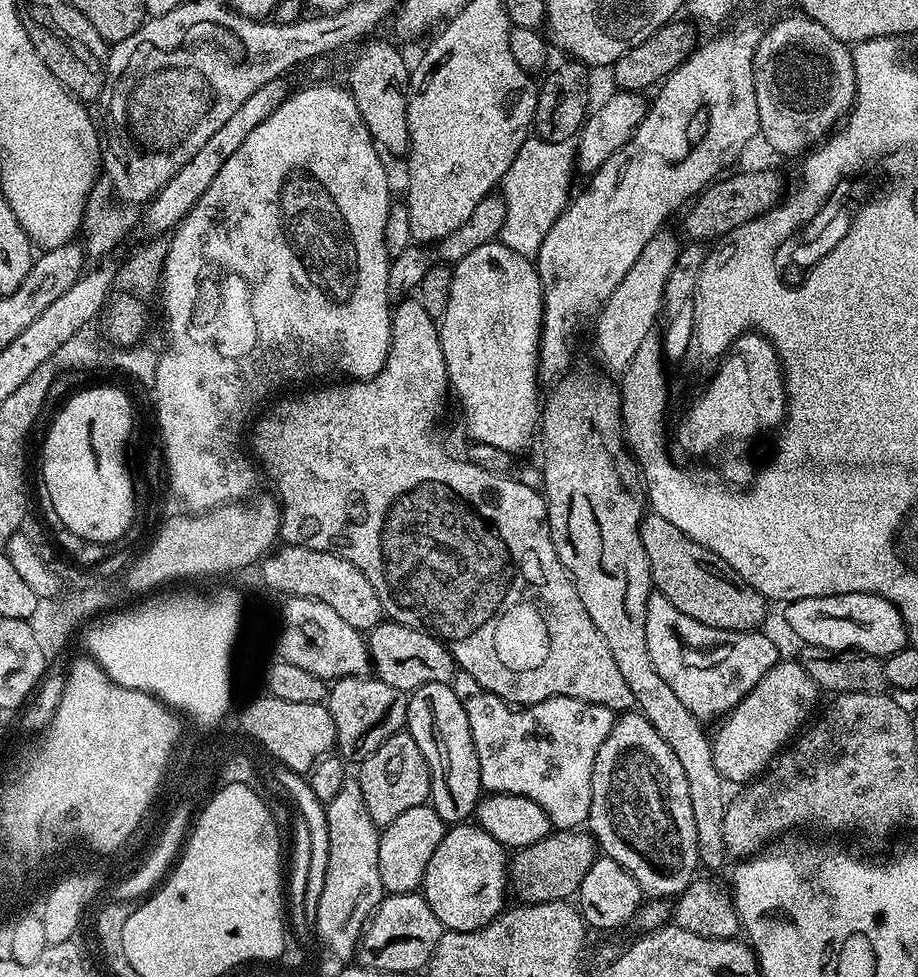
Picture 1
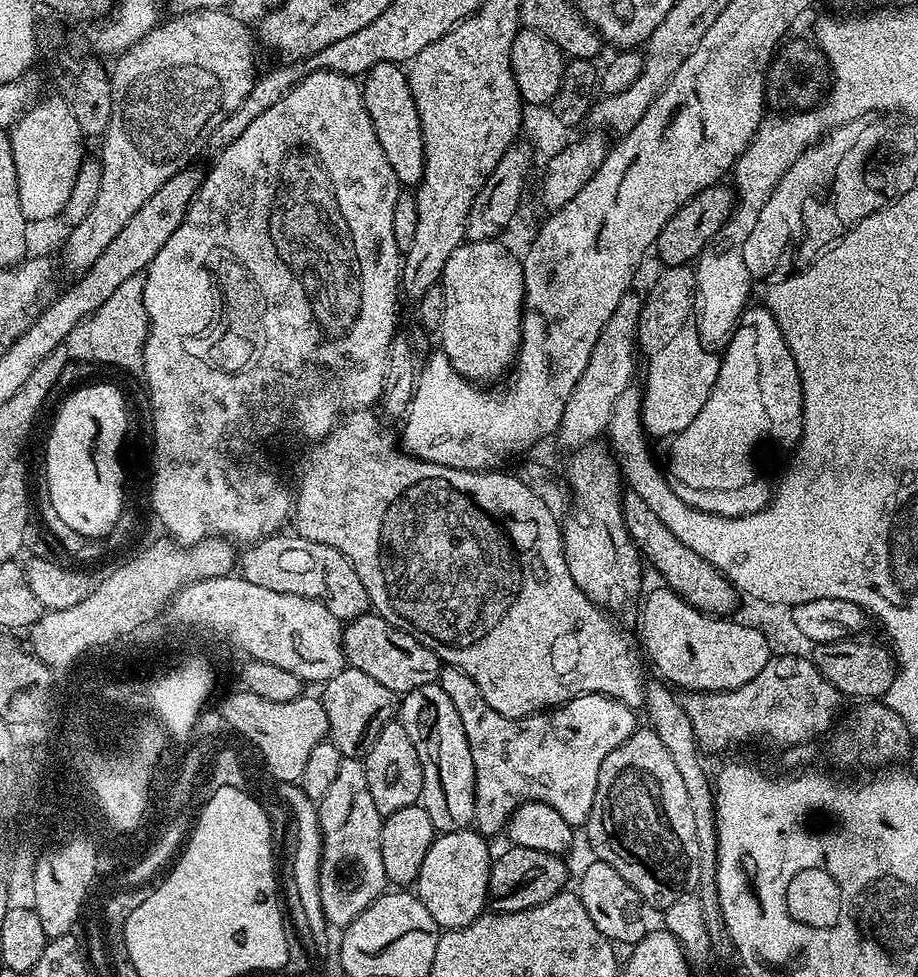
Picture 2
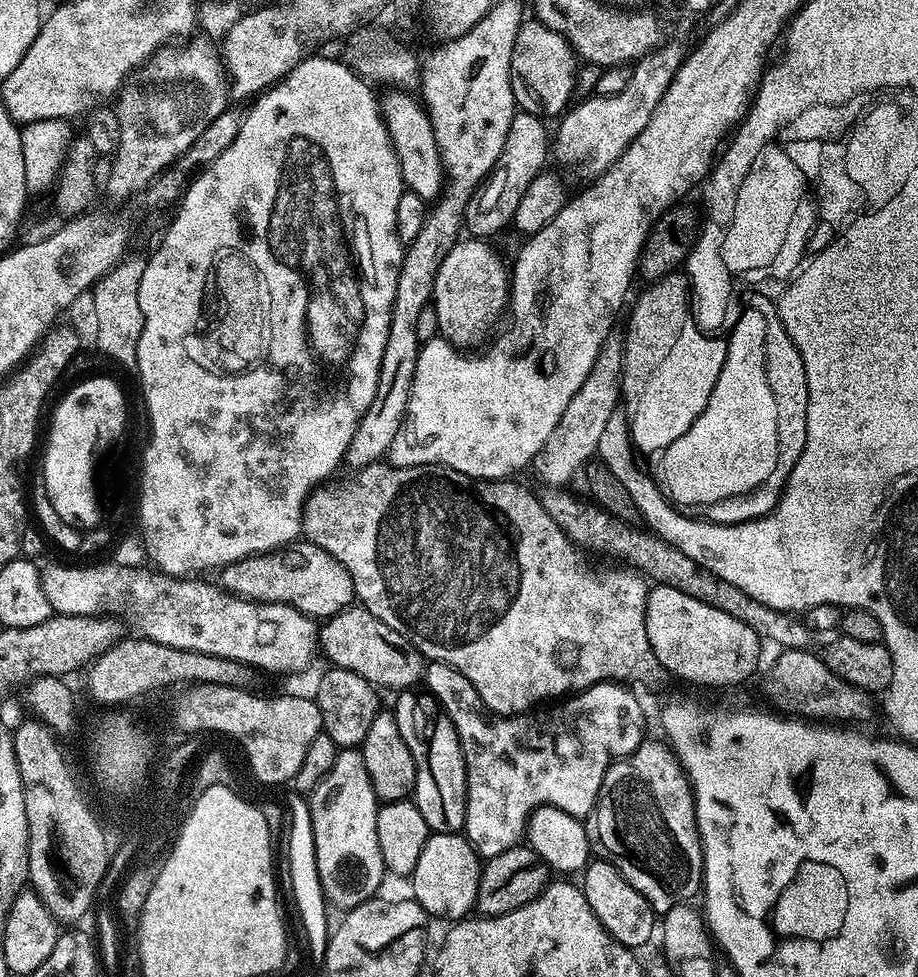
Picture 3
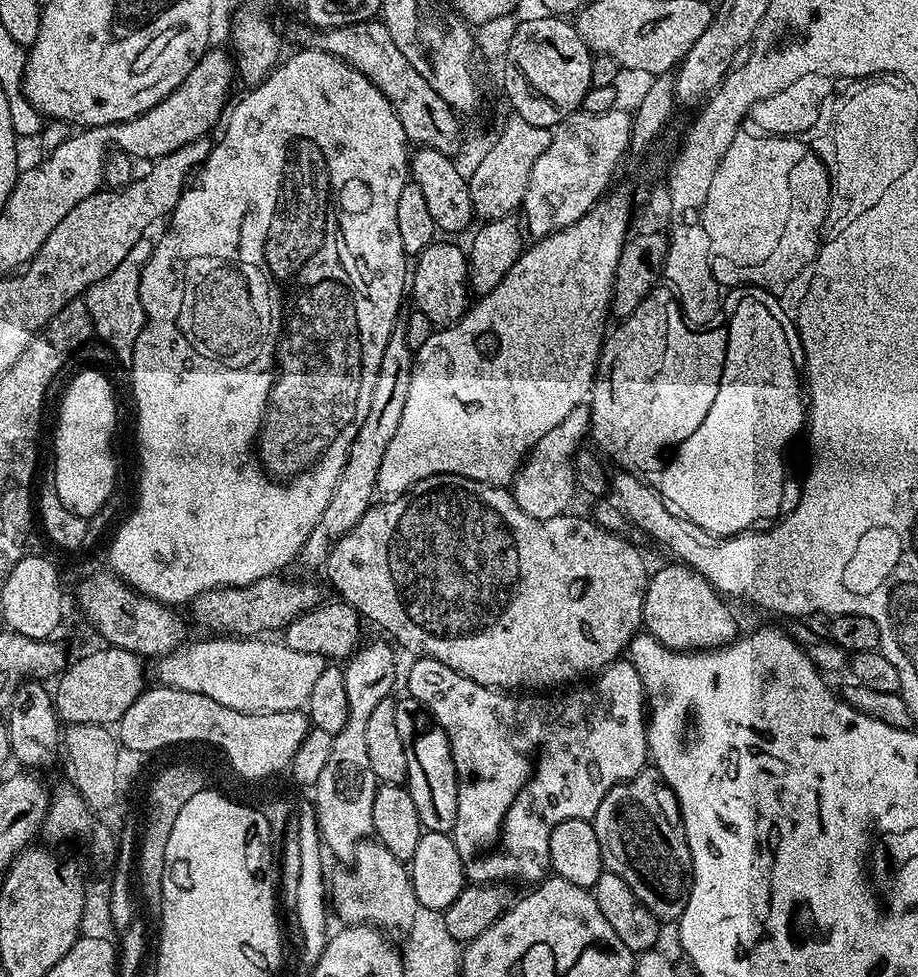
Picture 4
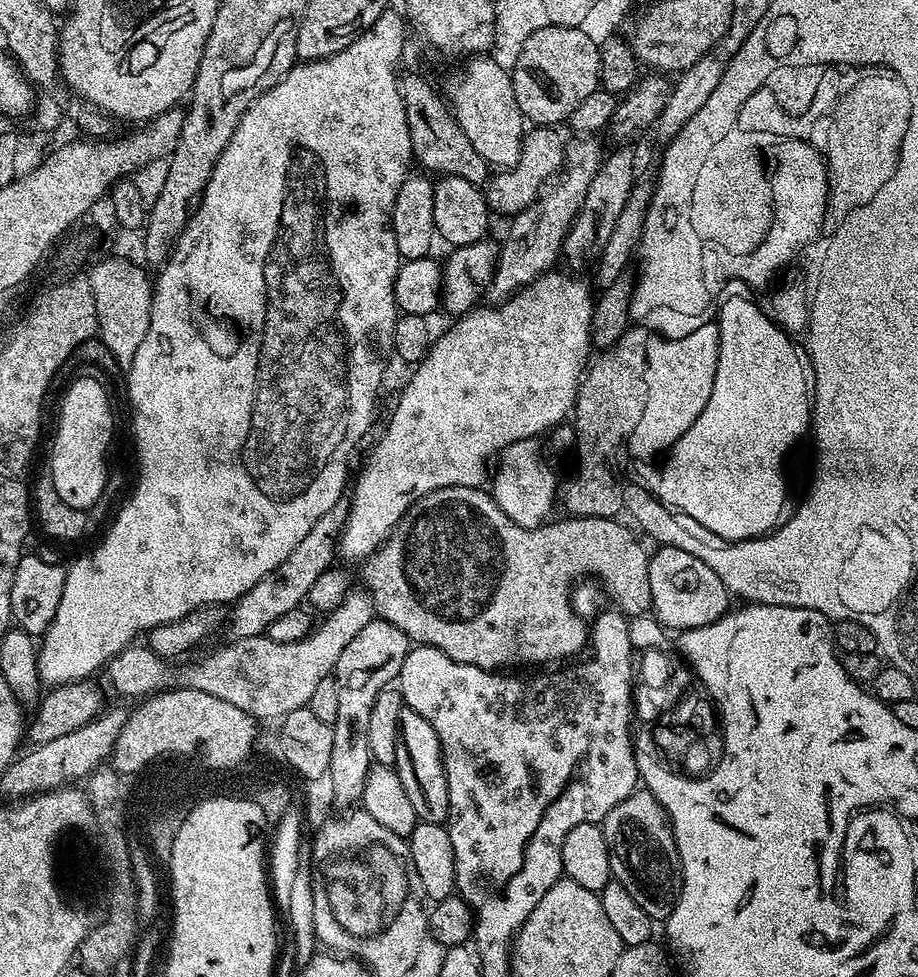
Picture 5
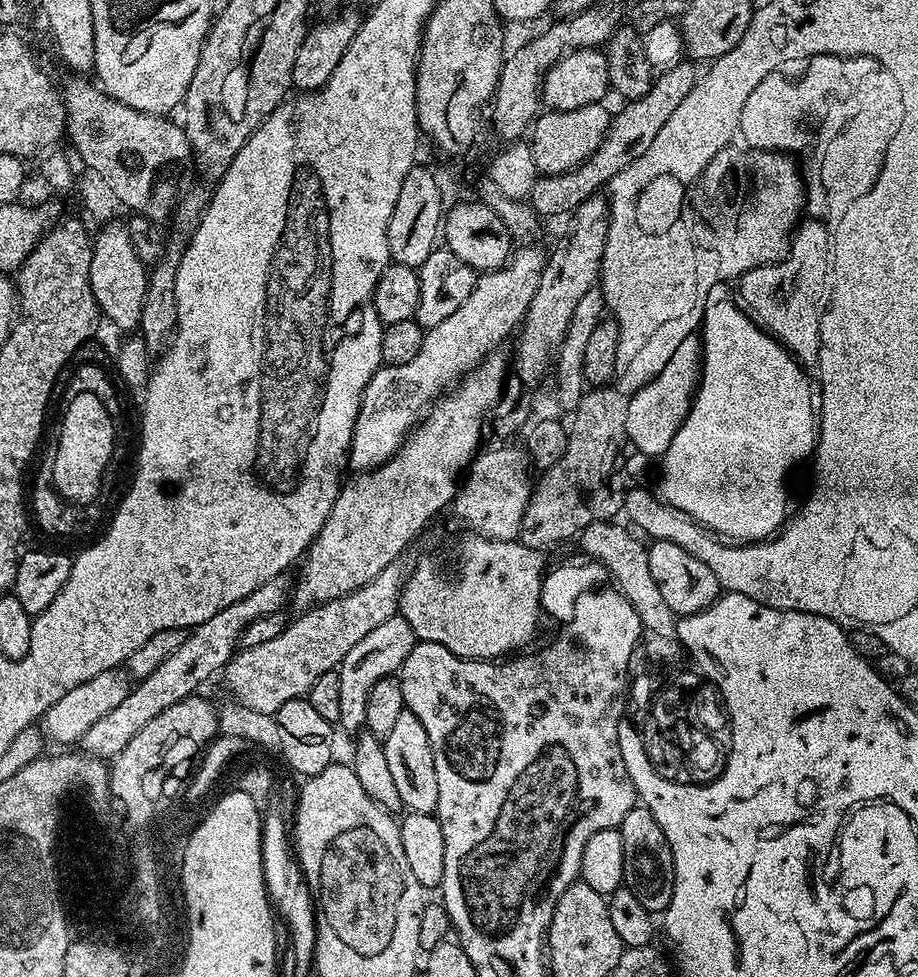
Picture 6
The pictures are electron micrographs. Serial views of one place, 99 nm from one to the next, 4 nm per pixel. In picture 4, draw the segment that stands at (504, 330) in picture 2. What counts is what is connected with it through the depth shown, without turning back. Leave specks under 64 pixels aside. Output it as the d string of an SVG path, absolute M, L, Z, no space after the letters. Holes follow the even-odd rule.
M434 242L415 257L410 272L410 296L416 299L415 311L426 314L433 326L447 326L461 320L470 307L469 257L456 244Z

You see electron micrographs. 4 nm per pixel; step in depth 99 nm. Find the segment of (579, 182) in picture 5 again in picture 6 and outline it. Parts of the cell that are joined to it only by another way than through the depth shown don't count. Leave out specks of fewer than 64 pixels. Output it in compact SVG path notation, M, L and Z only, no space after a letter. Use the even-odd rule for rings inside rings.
M530 246L520 247L513 251L512 259L507 264L494 269L493 272L477 275L473 293L444 322L439 322L425 331L422 350L418 350L418 355L411 362L406 362L406 366L381 366L374 378L370 378L362 394L358 418L354 422L352 445L348 447L349 469L356 468L357 473L371 472L386 463L399 450L408 433L424 419L428 409L435 405L438 397L447 389L444 387L447 384L455 385L467 376L485 356L495 353L499 349L496 347L508 335L511 337L523 324L530 302L534 302L534 294L538 294L538 282L542 282L546 252L545 249L526 248Z

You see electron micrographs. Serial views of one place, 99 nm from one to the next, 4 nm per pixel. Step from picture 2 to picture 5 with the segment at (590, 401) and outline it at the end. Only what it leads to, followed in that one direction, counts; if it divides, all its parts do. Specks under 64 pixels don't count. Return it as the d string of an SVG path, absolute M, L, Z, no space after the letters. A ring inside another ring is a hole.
M535 436L514 442L510 447L499 453L500 465L495 465L490 476L490 491L494 502L518 526L523 528L539 528L549 519L552 503L558 500L558 481L556 472L548 465L544 457L545 445Z

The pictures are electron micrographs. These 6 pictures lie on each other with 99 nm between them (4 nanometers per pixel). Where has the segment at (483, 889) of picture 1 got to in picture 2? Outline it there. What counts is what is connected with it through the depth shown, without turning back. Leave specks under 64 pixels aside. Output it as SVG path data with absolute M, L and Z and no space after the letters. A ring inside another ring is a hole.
M471 827L463 828L462 830L454 830L453 832L442 832L437 835L433 840L430 850L426 850L426 858L422 862L422 870L418 870L418 878L414 885L415 895L420 897L422 906L426 906L426 910L430 910L430 918L434 918L434 922L438 922L441 929L451 930L454 928L465 928L470 922L474 922L478 917L485 915L486 907L489 903L489 869L490 869L490 857L488 858L488 844L484 840L485 837L481 835L479 831L473 830Z

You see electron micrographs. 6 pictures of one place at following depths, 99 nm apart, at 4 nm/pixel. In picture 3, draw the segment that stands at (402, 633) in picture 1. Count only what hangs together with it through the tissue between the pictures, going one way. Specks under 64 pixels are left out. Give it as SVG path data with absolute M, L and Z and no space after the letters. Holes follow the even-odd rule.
M349 606L337 616L327 617L318 632L318 648L329 665L350 670L381 689L411 689L421 683L426 667L425 657L411 642L402 638L398 630L390 630L386 622L374 618L363 606Z

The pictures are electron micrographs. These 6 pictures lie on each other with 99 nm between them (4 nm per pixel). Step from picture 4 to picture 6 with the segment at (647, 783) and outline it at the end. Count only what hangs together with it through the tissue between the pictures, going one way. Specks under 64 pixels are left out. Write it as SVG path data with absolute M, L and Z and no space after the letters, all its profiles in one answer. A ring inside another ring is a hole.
M637 806L622 818L619 827L622 834L622 850L624 851L624 883L653 914L662 914L670 906L670 898L674 894L674 854L670 850L670 842L666 842L666 834L662 834L662 826L654 822L654 814L643 806Z

